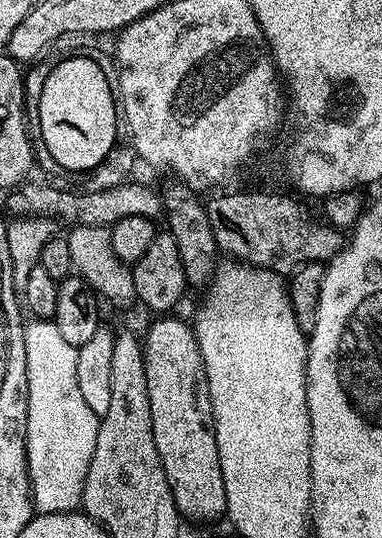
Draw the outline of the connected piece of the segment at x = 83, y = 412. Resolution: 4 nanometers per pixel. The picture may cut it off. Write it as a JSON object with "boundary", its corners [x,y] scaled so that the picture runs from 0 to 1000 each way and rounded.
{"boundary":[[[81,593],[60,613],[71,684],[71,887],[81,894],[81,929],[102,954],[191,954],[217,937],[223,883],[233,883],[264,779],[236,762],[212,734],[212,719],[202,719],[204,647],[170,638],[141,595]]]}

